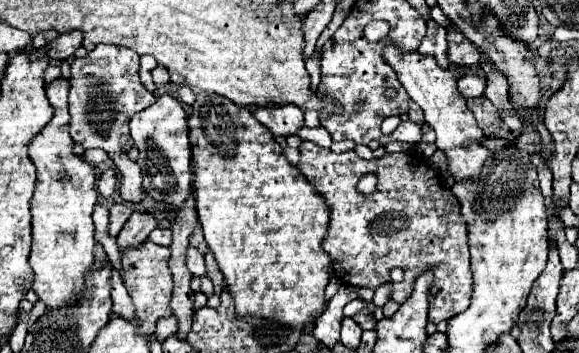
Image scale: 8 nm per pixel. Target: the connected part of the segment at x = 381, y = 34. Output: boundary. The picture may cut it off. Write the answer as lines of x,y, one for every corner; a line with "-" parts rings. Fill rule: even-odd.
379,20
371,21
364,28
365,37
371,42
378,42
387,36
389,29
388,22

